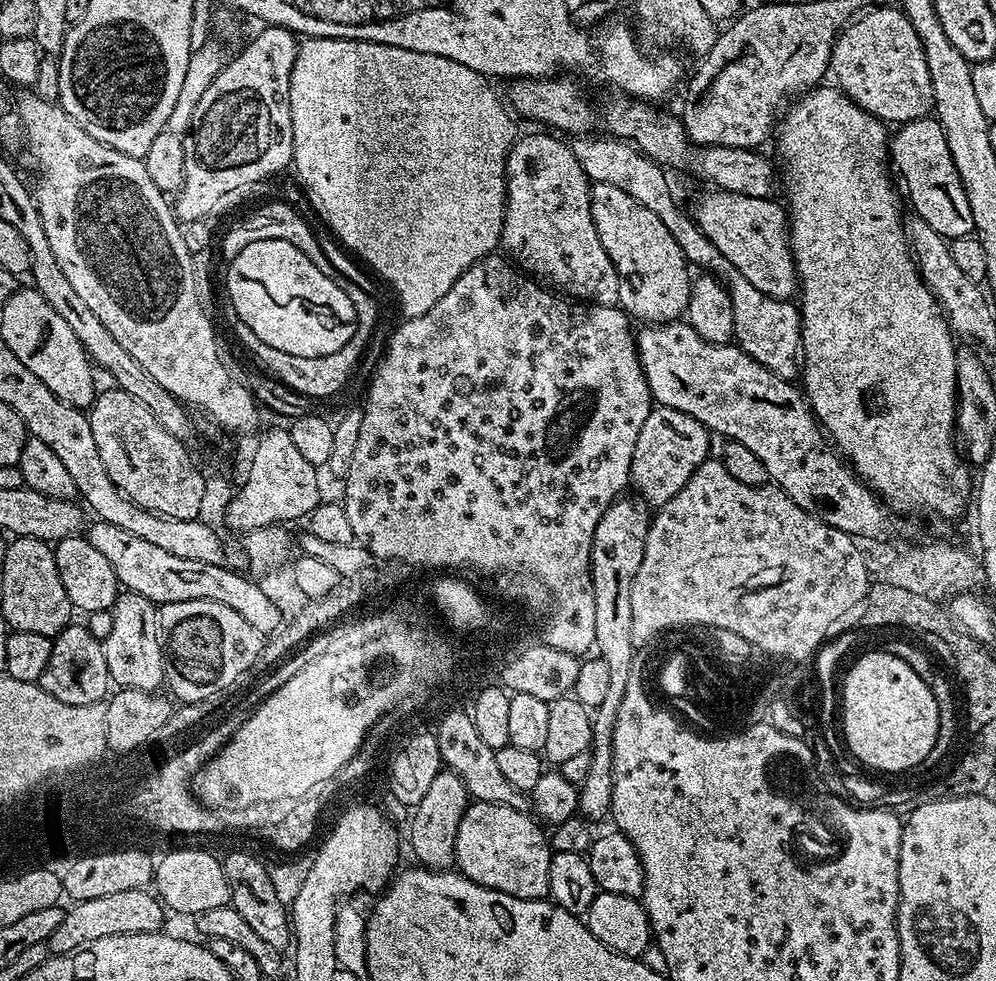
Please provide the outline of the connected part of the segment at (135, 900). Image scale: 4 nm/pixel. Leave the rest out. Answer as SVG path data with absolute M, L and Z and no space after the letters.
M148 888L138 890L122 890L115 894L103 898L90 898L73 903L65 911L62 923L50 934L46 942L51 955L61 956L67 952L73 952L76 948L84 948L90 942L98 942L98 938L110 938L118 934L150 934L151 932L161 931L166 919L166 908L159 899Z

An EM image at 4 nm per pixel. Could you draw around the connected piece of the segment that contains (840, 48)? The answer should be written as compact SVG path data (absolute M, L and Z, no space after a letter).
M896 6L866 12L857 15L845 27L836 37L832 47L830 72L831 75L836 75L835 83L839 91L845 92L864 112L869 112L871 116L892 126L925 119L933 111L934 86L930 82L930 66L926 64L926 50L922 50L922 42L914 26L910 26L910 18L906 18L904 11Z

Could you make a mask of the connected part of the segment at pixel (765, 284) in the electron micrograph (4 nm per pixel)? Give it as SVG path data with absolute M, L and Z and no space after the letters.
M708 190L696 204L696 225L718 246L722 258L747 280L776 300L788 300L797 291L796 270L792 267L792 249L788 247L786 212L767 196L747 196Z

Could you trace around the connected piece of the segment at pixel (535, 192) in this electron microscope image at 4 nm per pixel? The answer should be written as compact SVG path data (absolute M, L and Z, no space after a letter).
M544 130L536 131L540 132L532 132L529 136L521 135L512 143L512 148L508 151L508 165L504 171L508 186L508 198L504 201L504 225L502 226L502 234L500 235L500 243L503 251L507 253L527 275L535 278L537 281L543 282L545 285L551 286L553 289L559 290L561 293L567 294L569 297L581 302L610 304L613 306L619 305L620 299L618 298L618 274L616 273L616 267L614 266L614 262L610 262L610 254L606 254L606 250L598 238L598 230L594 230L594 218L592 217L590 202L588 201L592 196L592 184L586 173L582 170L582 166L578 166L578 158L574 158L571 147L569 147L567 143L563 144L563 142L560 141L563 139L561 139L559 135L549 134Z

